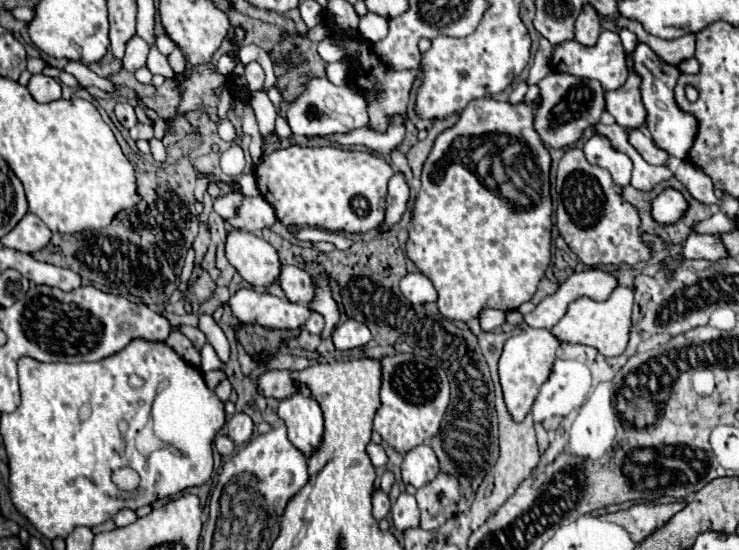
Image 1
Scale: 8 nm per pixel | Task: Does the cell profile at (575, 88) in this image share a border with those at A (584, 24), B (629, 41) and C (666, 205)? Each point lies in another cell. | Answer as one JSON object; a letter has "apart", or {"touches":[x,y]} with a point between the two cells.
{"A":"apart","B":"apart","C":"apart"}

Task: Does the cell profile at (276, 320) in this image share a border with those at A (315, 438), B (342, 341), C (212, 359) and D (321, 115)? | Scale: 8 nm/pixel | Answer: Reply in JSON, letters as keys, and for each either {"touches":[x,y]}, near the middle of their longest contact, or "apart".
{"A":"apart","B":"apart","C":"apart","D":"apart"}

